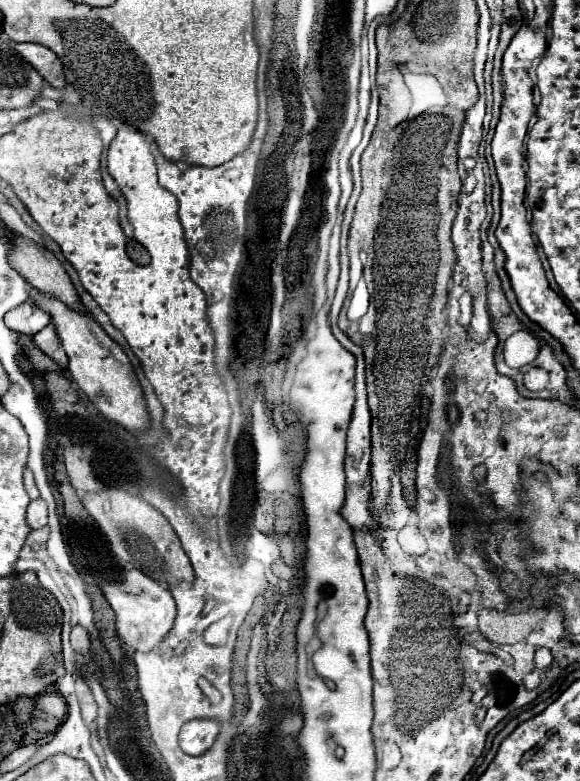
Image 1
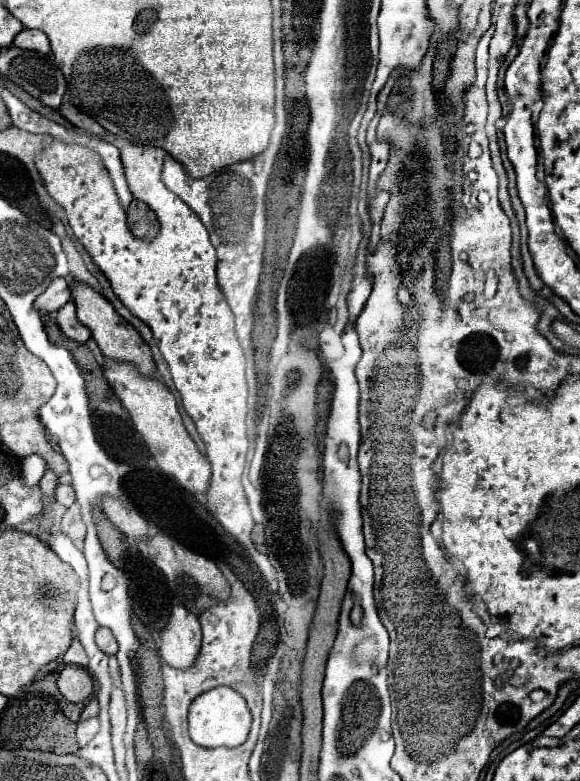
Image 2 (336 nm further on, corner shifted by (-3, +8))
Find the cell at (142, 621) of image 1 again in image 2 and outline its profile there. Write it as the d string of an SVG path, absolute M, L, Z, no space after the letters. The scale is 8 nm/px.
M182 604L172 606L166 626L160 630L160 656L174 668L188 668L200 650L202 632L198 618Z

